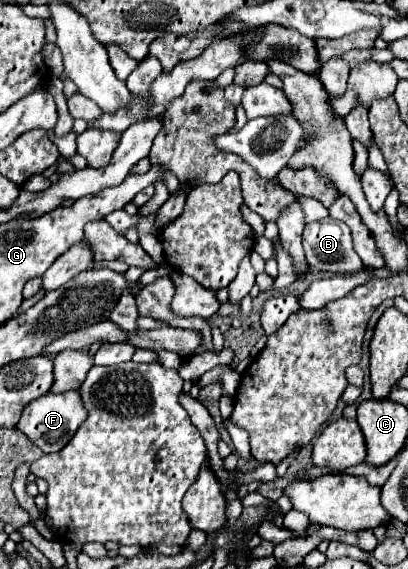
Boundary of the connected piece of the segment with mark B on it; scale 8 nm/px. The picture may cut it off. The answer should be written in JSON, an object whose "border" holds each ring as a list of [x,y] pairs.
{"border":[[[323,218],[319,222],[307,224],[303,230],[303,248],[311,270],[333,272],[341,276],[357,274],[363,270],[363,262],[359,260],[351,232],[347,224]]]}

